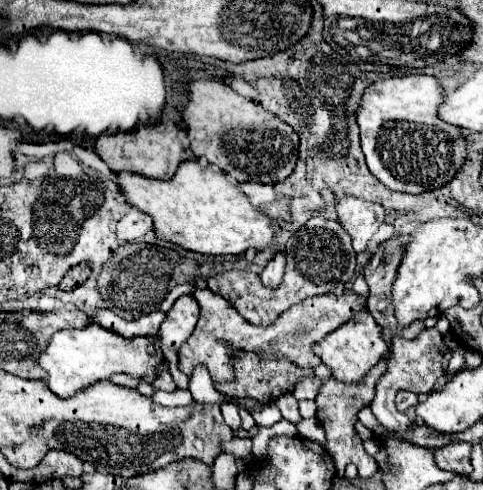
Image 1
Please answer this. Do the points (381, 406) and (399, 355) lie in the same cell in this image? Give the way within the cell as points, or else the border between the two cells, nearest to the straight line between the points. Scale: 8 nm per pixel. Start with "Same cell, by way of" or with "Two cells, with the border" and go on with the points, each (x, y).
Same cell, by way of (381, 390), (392, 378)

